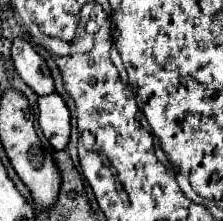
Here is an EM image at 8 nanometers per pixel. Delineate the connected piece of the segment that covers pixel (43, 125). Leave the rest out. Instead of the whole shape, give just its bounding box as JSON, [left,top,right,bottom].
[38,93,70,149]

